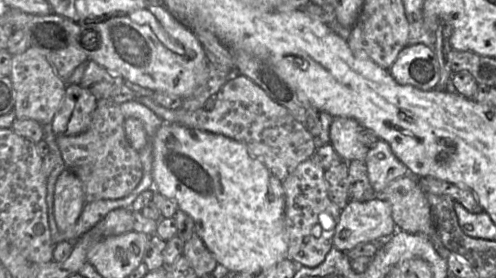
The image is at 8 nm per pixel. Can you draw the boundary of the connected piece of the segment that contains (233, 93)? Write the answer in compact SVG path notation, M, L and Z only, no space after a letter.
M235 73L216 93L212 109L202 107L194 111L181 108L168 109L152 97L140 97L137 101L151 109L164 122L222 134L244 142L250 152L259 158L281 182L305 160L312 158L318 148L316 138L299 122L286 107L277 103L247 76Z

